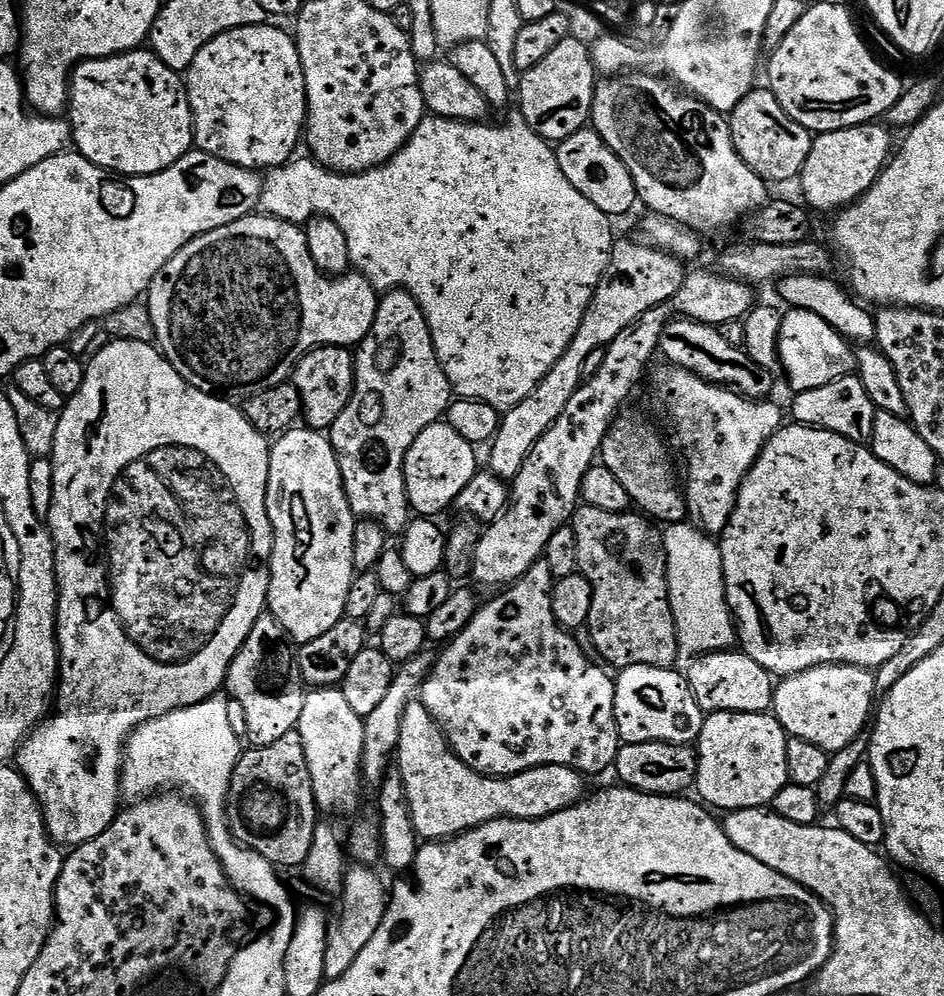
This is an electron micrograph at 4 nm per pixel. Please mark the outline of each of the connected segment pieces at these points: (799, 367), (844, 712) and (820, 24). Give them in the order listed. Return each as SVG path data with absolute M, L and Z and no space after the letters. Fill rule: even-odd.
M801 308L783 313L778 334L778 354L781 369L785 373L788 371L788 384L793 393L818 390L818 386L826 386L826 382L851 376L856 370L853 345L826 322L822 322L818 314L810 314L810 310Z
M823 664L822 666L808 668L805 672L799 672L793 676L783 677L783 679L775 685L772 693L771 711L774 713L777 722L784 727L784 730L788 733L789 737L797 736L806 742L814 742L814 746L822 746L822 750L826 750L829 754L831 754L833 752L840 752L846 746L850 746L856 740L861 739L862 733L860 733L860 731L862 731L864 727L864 731L869 727L870 717L874 712L874 701L877 699L877 696L876 678L869 669L859 668L858 666L850 666L849 664Z
M813 3L808 12L802 14L802 22L798 22L798 26L794 26L794 30L782 38L780 45L771 49L769 56L772 57L766 60L767 87L776 95L776 100L791 120L813 134L856 128L860 124L879 121L905 90L899 78L872 57L851 14L840 4Z

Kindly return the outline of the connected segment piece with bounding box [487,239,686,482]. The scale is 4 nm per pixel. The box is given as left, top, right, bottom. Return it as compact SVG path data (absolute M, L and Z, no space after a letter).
M617 239L612 245L612 257L604 276L600 279L600 285L596 287L594 298L582 318L582 326L578 326L578 334L570 342L566 354L554 362L550 374L538 382L538 386L518 406L507 409L500 421L500 428L496 431L496 437L490 441L492 453L488 456L487 467L494 475L505 482L515 481L516 475L522 470L530 450L558 422L558 414L566 410L566 402L574 398L582 381L585 379L583 366L586 358L594 350L607 348L630 325L642 318L654 306L665 304L672 299L672 295L682 286L686 268L676 257L663 252L660 248L654 248L647 242L635 244L632 240Z

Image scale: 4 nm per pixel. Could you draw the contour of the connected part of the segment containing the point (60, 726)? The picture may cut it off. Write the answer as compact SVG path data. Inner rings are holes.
M112 340L92 361L87 361L82 386L59 413L58 434L50 457L53 464L52 509L48 516L46 512L46 523L56 544L56 585L60 591L56 603L56 640L60 646L58 691L54 696L54 711L28 733L27 740L14 757L15 767L24 775L24 781L40 803L48 835L57 845L79 846L90 842L116 821L122 801L120 777L126 745L134 729L176 708L185 708L217 695L225 687L238 650L242 650L250 630L254 630L254 622L265 615L272 577L274 535L266 506L270 440L245 418L237 405L235 408L232 404L235 403L231 399L187 384L155 343Z

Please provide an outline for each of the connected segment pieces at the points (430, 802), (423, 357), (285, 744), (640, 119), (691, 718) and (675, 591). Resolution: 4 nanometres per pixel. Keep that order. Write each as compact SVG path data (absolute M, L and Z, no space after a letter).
M413 698L402 714L402 730L398 749L398 767L402 782L405 784L405 796L408 799L409 813L418 837L428 842L446 840L450 836L459 836L471 828L482 826L491 820L540 820L563 808L571 808L580 803L584 792L585 777L566 766L542 766L531 768L517 776L483 776L460 761L452 751L445 735L432 720L431 714L419 699Z
M393 290L385 292L379 297L376 305L376 321L372 327L369 336L358 345L358 351L355 353L356 358L356 389L352 392L350 402L346 406L346 410L342 410L342 414L338 414L338 422L334 422L330 429L330 439L332 448L336 451L338 458L338 466L340 473L344 479L344 493L348 496L348 501L352 507L353 513L357 517L377 520L384 527L385 532L389 534L403 533L408 526L410 519L410 505L408 503L408 491L406 490L406 478L404 477L404 463L406 462L406 454L410 450L410 446L414 446L414 438L418 438L418 434L422 434L422 430L426 430L426 426L437 423L447 413L448 405L454 399L454 393L450 382L446 378L446 374L440 365L438 354L434 350L434 342L432 335L428 329L428 323L424 317L424 311L418 306L418 302L410 295L409 292L403 290Z
M299 731L282 734L278 742L261 748L249 747L232 770L230 793L230 823L232 834L249 852L257 852L277 869L299 869L310 854L318 823L318 809L314 798L314 786L310 782L310 770L306 766L306 750L302 750Z
M632 70L627 74L617 74L611 78L601 79L596 85L590 124L600 135L602 142L606 142L606 146L610 146L610 150L614 150L614 154L618 154L618 158L622 158L622 162L630 170L630 174L636 183L639 203L645 204L649 213L664 216L667 220L685 224L687 228L692 228L701 234L707 234L707 232L714 231L715 228L724 228L727 224L736 224L740 219L741 223L752 213L764 207L770 199L769 185L761 176L754 174L754 170L750 170L750 166L746 166L746 162L742 162L742 158L732 141L732 131L727 119L721 113L715 112L709 104L704 104L701 100L697 100L695 96L685 94L675 83L669 82L659 75L643 70Z
M639 664L638 666L619 669L615 682L614 718L618 726L618 734L623 743L662 742L663 744L687 744L692 746L699 741L706 714L698 706L687 679L681 673L679 676L676 670L672 668L655 668L654 666Z
M692 522L669 524L663 529L668 559L668 601L674 614L680 656L695 658L708 652L727 652L737 643L738 633L728 609L719 543Z

